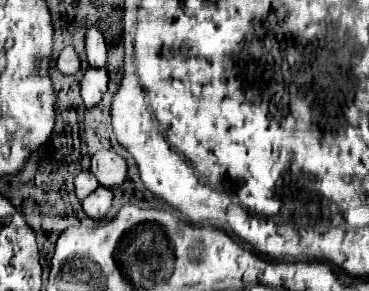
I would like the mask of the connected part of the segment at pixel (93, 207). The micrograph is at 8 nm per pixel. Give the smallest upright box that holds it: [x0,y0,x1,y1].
[82,186,112,218]

